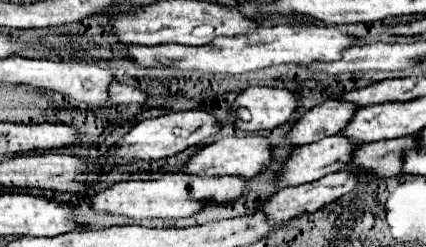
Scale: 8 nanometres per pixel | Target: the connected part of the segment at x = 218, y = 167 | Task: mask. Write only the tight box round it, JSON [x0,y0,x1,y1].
[182,133,274,177]

